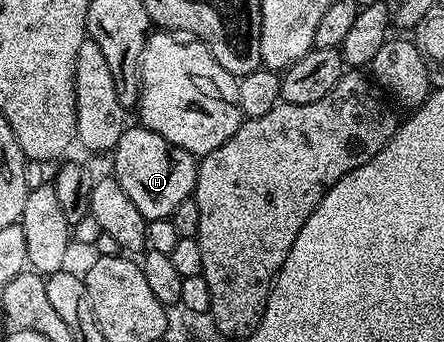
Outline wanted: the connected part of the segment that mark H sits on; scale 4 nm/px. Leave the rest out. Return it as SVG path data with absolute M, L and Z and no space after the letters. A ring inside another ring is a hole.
M140 125L126 126L123 137L113 146L111 152L113 158L112 178L119 181L123 193L131 197L131 202L135 204L135 209L143 213L146 221L150 219L168 219L179 205L179 201L190 198L194 194L197 185L197 165L198 156L192 155L187 149L179 149L179 145L171 145L159 133Z

